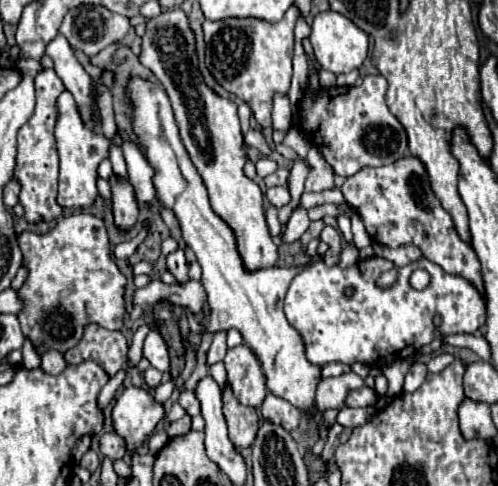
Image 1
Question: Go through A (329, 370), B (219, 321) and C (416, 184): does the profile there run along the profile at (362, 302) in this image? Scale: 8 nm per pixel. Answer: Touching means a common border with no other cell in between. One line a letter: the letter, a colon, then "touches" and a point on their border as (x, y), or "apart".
A: touches (336, 362)
B: touches (294, 327)
C: touches (455, 275)

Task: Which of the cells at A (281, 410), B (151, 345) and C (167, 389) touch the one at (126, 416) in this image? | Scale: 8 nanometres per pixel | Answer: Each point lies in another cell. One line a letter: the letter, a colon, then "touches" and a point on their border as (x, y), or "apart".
A: apart
B: apart
C: touches (154, 399)

